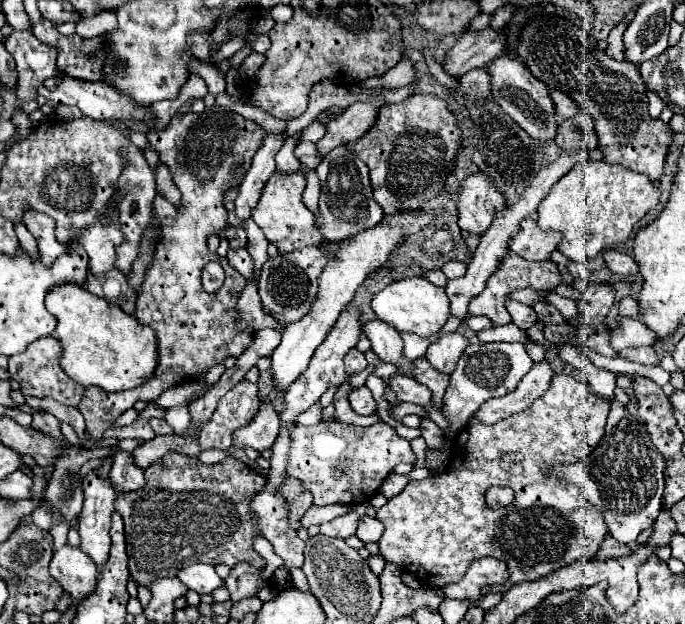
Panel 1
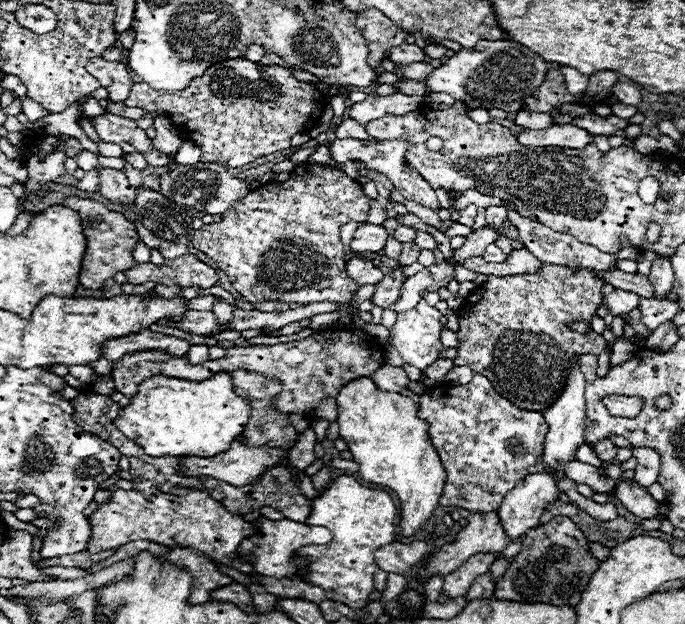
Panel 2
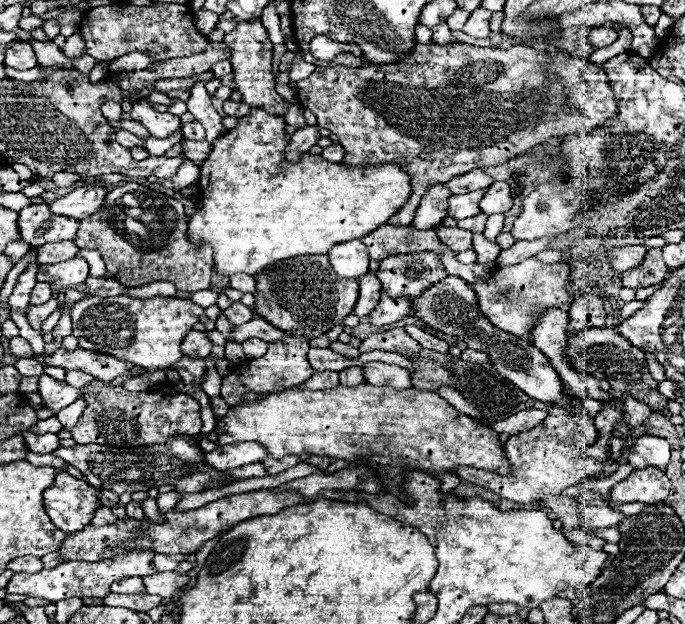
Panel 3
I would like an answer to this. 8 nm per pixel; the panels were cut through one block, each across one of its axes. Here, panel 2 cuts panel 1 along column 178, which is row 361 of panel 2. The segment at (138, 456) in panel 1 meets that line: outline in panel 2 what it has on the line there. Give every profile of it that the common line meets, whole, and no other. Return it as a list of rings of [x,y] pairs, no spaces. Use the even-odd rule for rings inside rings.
[[[440,358],[434,364],[430,364],[428,368],[424,368],[424,384],[432,386],[432,384],[440,384],[446,380],[446,374],[452,370],[452,360],[448,358]]]

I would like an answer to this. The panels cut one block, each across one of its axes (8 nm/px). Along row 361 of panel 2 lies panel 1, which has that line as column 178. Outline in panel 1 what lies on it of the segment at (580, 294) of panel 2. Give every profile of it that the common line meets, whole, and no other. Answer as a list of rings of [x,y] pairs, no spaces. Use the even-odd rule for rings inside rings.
[[[166,452],[158,462],[150,464],[144,472],[146,486],[134,492],[118,492],[114,508],[124,518],[126,528],[126,548],[128,548],[128,570],[136,584],[150,588],[152,582],[168,576],[176,576],[178,570],[194,562],[226,564],[234,566],[238,560],[246,560],[254,566],[264,568],[264,560],[254,552],[252,538],[256,536],[254,526],[250,524],[248,504],[256,492],[266,484],[266,478],[244,462],[228,456],[218,464],[202,464],[180,452]]]

